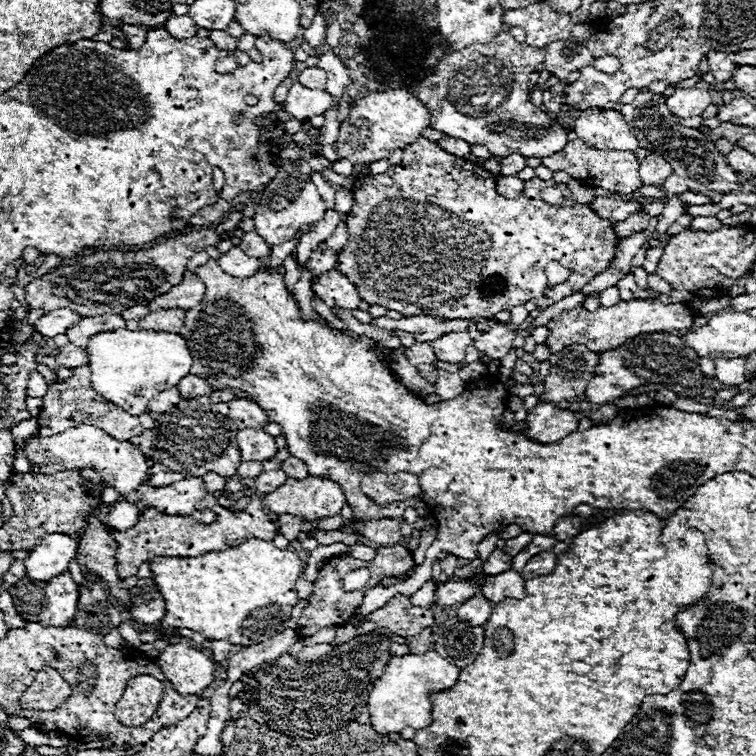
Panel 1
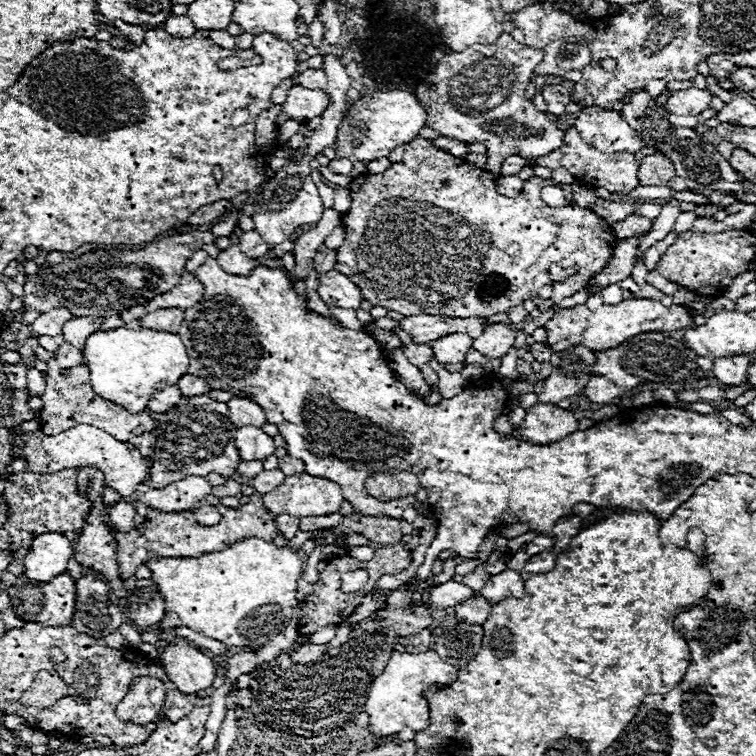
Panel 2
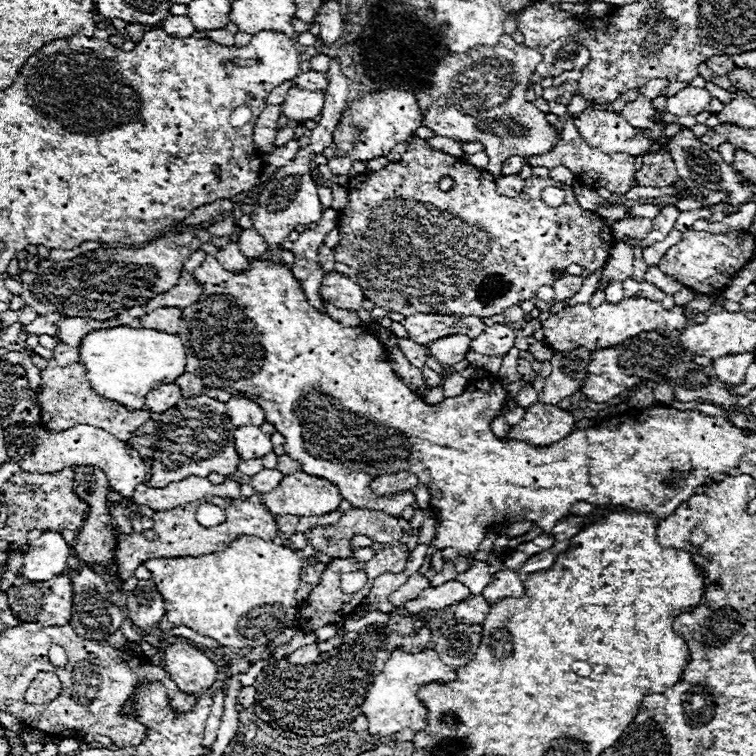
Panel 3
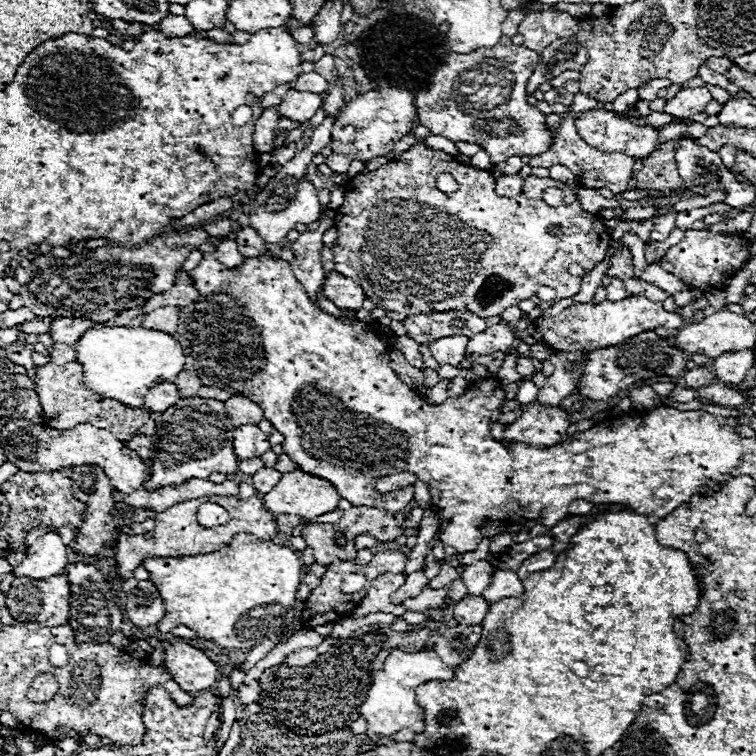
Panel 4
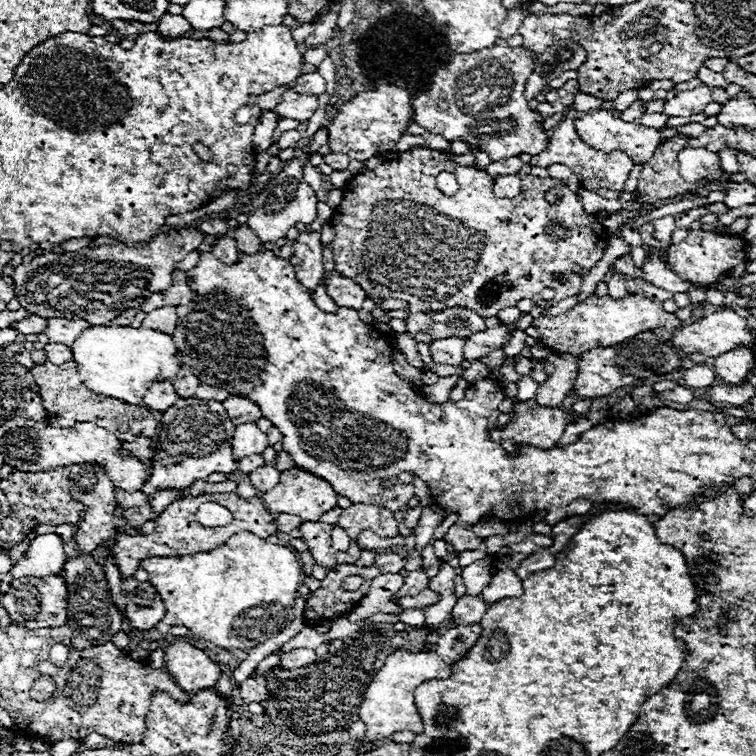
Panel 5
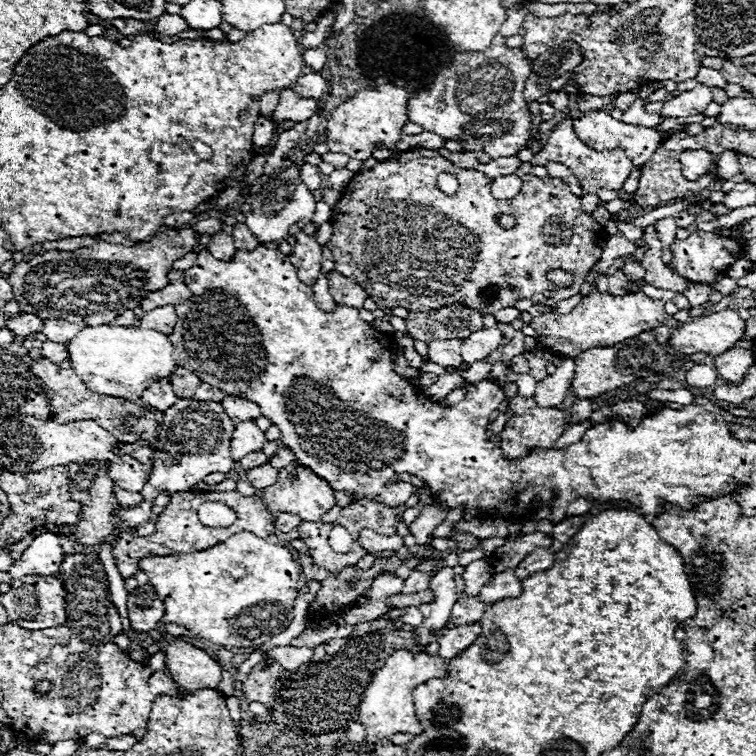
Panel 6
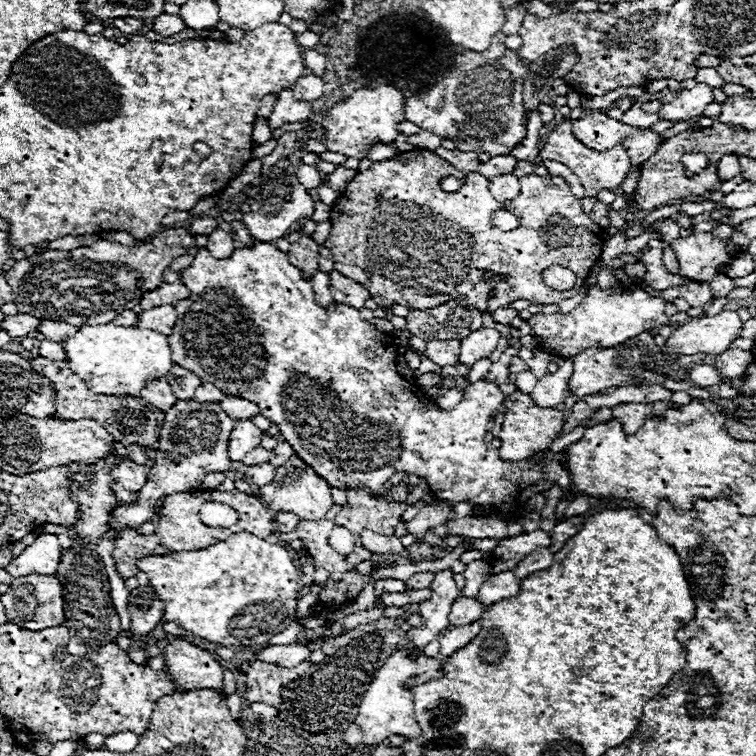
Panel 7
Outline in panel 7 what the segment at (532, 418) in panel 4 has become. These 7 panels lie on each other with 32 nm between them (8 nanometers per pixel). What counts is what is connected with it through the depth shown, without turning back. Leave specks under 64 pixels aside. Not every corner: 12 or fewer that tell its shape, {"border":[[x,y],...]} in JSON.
{"border":[[520,390],[506,398],[500,456],[546,450],[564,426]]}

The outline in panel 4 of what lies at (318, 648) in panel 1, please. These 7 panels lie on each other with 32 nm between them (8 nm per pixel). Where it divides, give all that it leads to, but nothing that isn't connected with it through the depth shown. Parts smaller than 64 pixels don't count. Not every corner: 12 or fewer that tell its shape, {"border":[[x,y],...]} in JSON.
{"border":[[300,648],[286,656],[288,666],[306,666],[318,658],[316,648]]}

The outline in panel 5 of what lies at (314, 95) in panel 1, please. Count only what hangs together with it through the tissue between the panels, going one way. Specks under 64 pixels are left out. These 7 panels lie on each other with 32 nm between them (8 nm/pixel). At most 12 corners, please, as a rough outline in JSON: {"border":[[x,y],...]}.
{"border":[[286,90],[276,106],[280,118],[306,122],[318,96]]}

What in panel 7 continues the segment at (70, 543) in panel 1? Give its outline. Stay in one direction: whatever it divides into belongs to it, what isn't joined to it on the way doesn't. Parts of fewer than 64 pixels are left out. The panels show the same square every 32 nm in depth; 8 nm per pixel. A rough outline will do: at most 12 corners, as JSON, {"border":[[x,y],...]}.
{"border":[[40,534],[6,572],[52,576],[62,558],[54,534]]}

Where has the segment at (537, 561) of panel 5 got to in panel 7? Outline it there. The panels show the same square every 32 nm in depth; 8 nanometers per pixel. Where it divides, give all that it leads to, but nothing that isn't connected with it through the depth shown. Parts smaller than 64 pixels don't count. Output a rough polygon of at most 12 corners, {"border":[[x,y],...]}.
{"border":[[548,548],[528,554],[512,572],[526,578],[550,568],[554,558]]}

